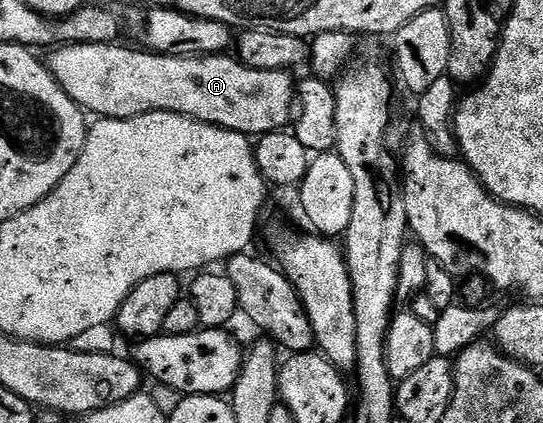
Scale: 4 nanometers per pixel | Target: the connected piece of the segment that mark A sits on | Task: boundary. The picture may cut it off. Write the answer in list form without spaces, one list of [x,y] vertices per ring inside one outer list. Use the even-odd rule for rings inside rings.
[[[110,43],[108,45],[62,45],[54,48],[50,57],[47,57],[49,73],[57,80],[59,87],[63,87],[63,91],[67,91],[67,95],[82,109],[90,114],[96,115],[98,118],[114,117],[115,119],[127,119],[128,117],[138,117],[144,113],[181,113],[185,117],[193,117],[196,121],[200,121],[202,125],[218,125],[220,129],[230,129],[236,133],[246,135],[264,135],[266,133],[280,133],[286,128],[285,125],[295,113],[295,81],[292,81],[290,74],[286,70],[279,71],[259,71],[252,69],[246,65],[242,65],[236,56],[230,55],[198,55],[196,57],[170,57],[167,53],[155,53],[146,51],[144,48],[128,49],[122,43]]]

